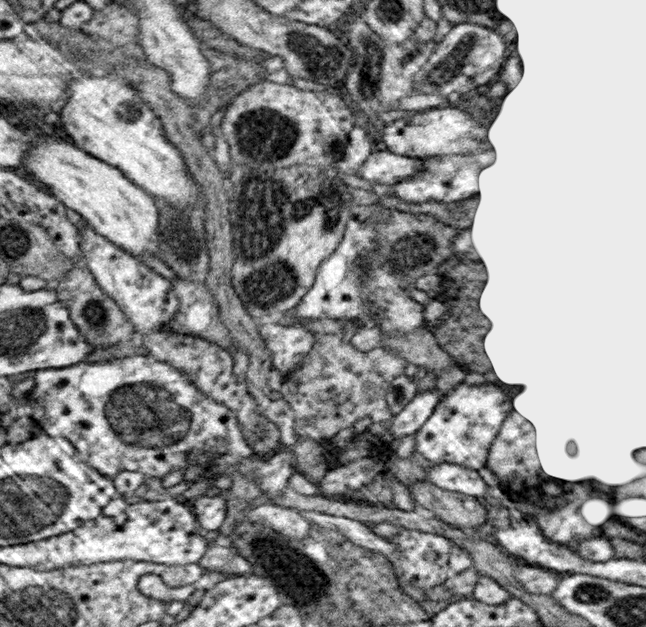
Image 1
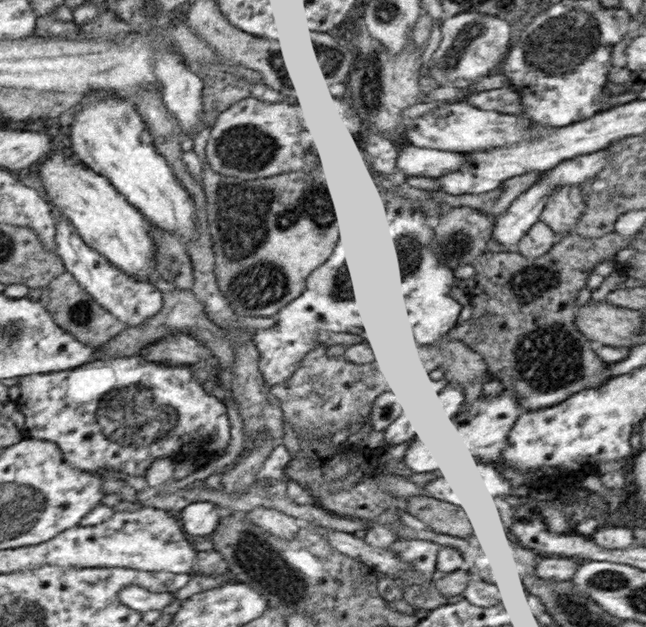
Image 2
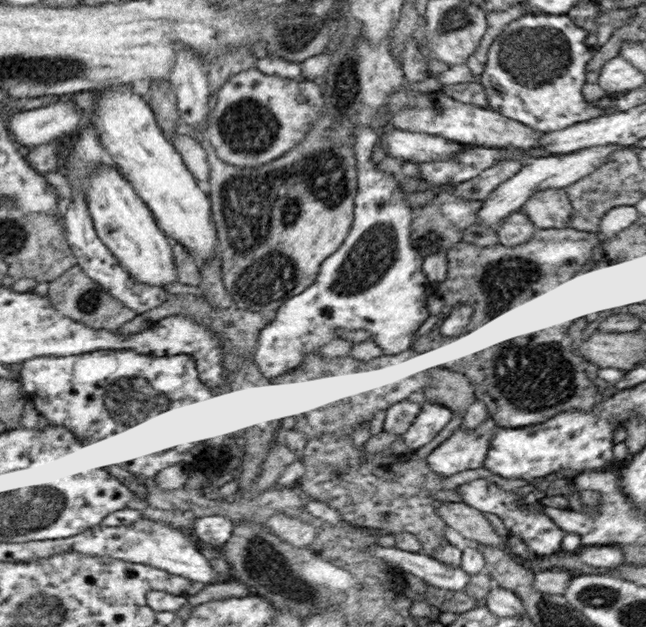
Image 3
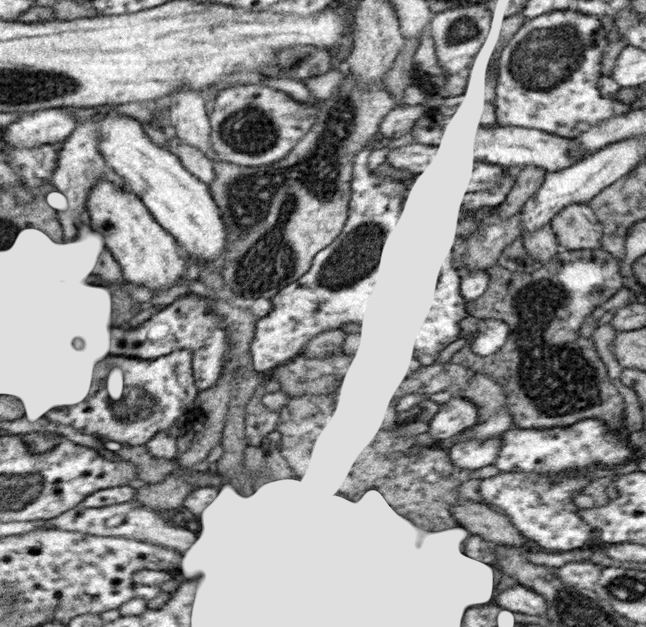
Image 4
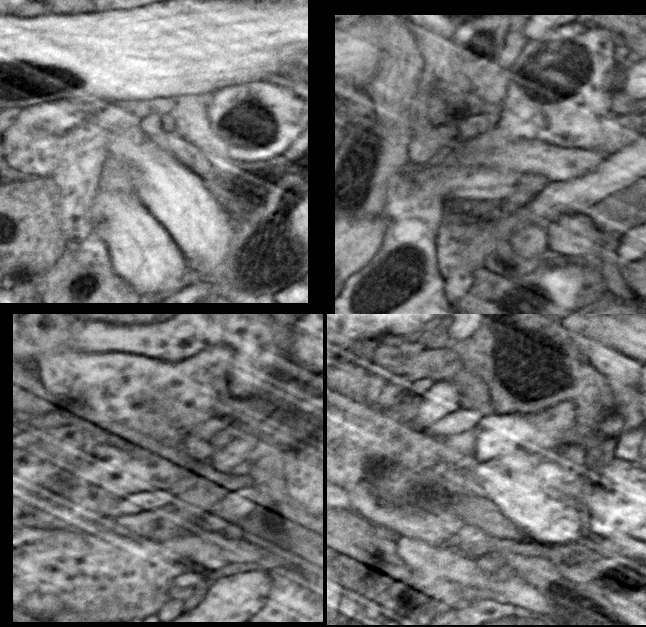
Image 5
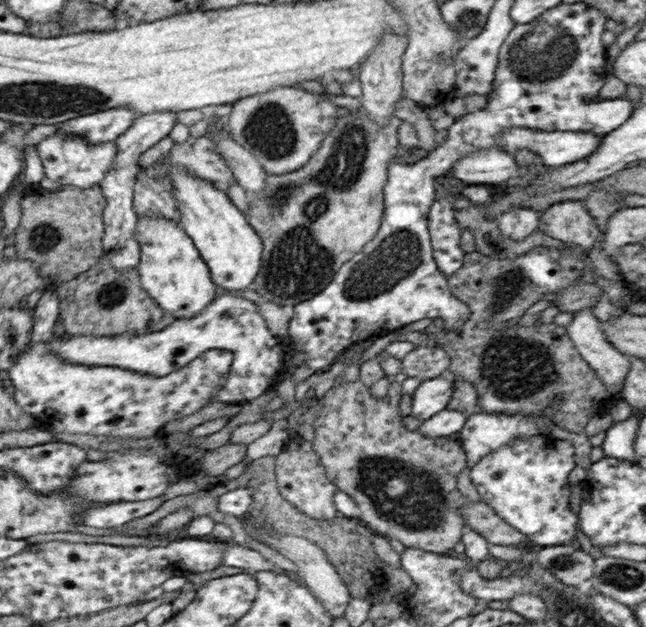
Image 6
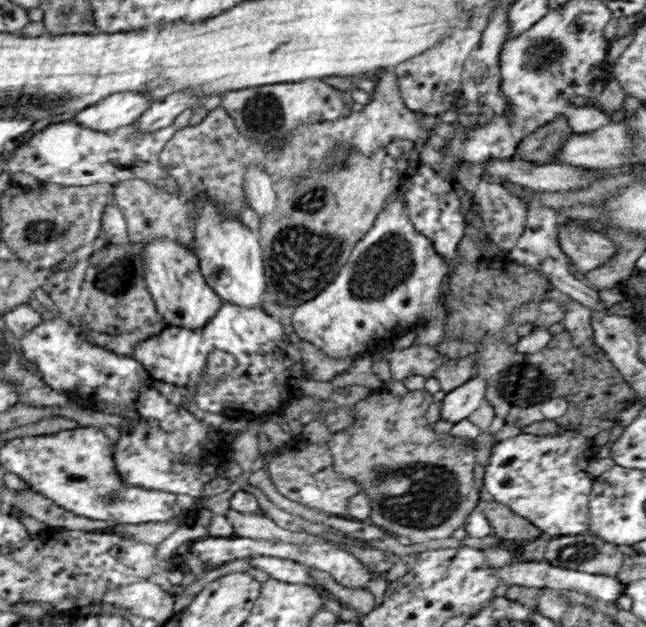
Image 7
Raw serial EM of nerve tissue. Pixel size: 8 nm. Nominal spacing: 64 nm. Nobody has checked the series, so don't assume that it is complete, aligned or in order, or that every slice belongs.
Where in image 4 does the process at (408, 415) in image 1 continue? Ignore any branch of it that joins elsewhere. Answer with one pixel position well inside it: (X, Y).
(457, 414)

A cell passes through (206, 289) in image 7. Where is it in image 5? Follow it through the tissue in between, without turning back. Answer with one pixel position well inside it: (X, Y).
(145, 254)

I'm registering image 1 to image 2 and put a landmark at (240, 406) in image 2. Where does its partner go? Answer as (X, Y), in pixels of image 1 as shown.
(251, 407)

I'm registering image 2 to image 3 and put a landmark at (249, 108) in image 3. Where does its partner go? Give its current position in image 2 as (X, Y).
(249, 131)

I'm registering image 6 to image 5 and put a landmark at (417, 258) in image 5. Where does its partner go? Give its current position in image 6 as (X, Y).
(410, 242)

